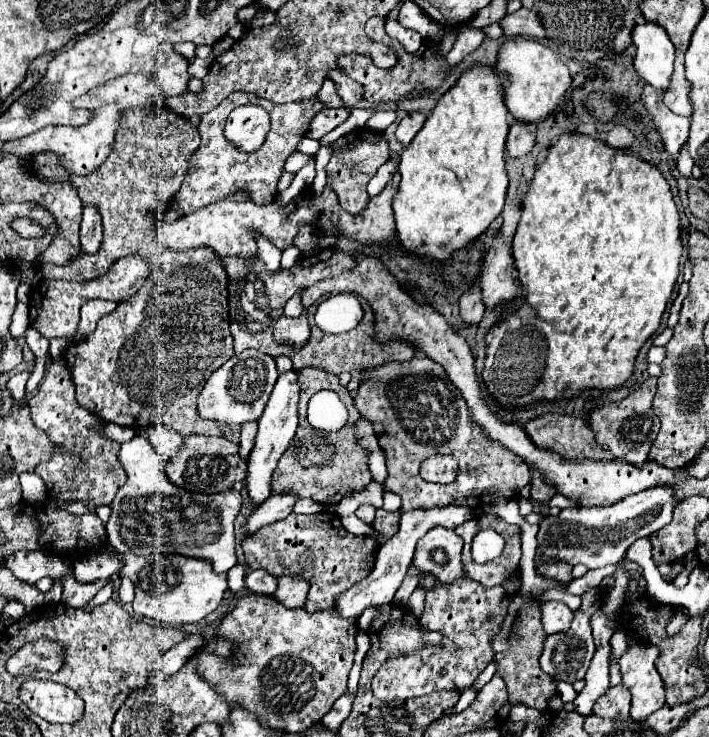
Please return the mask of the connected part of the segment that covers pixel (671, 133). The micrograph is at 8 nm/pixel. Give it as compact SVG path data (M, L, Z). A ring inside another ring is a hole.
M646 85L644 87L644 93L642 93L642 103L648 109L648 113L652 115L652 121L654 121L654 125L658 127L658 131L662 135L662 141L664 141L666 151L672 157L676 157L678 151L680 151L680 147L688 139L690 119L688 117L674 115L672 111L668 111L666 105L662 103L662 93L664 93L662 89L656 89L652 85Z

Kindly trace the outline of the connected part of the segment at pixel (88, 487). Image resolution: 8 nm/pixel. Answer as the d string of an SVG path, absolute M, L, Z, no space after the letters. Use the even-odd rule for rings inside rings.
M54 361L48 369L44 381L38 391L28 401L32 409L32 421L38 429L46 433L54 443L54 453L50 461L38 463L36 473L44 479L50 495L62 495L68 499L90 499L96 507L110 505L116 489L124 485L126 473L118 461L118 445L116 441L104 441L92 433L92 425L98 425L92 413L82 409L74 399L74 383L70 379L70 371L66 363Z

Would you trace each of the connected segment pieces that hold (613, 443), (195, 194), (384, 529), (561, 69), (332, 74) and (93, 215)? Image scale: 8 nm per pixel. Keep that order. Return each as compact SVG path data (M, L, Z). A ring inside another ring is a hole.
M650 377L624 401L608 403L602 409L594 409L588 421L596 433L596 443L608 449L614 457L634 457L634 465L642 467L648 461L648 451L660 431L660 419L652 409L654 395L656 395L656 379Z
M232 93L216 109L212 109L210 113L200 117L198 131L202 135L202 145L192 155L190 173L186 175L180 191L176 193L178 195L178 211L184 215L194 213L200 207L212 205L216 201L226 199L228 195L238 193L242 189L240 185L266 185L266 205L272 203L276 199L276 183L284 171L286 157L296 151L298 141L306 135L310 121L314 119L314 115L320 109L324 109L324 103L318 97L308 99L308 101L292 101L292 103L278 105L278 103L260 99L252 93ZM240 105L260 105L270 115L272 129L268 133L268 139L256 153L240 153L240 149L228 145L228 141L224 137L224 125L226 125L228 115L232 109L236 109Z
M378 509L376 511L376 519L374 519L374 529L384 535L384 537L390 537L396 533L398 529L398 521L400 521L400 513L388 513L384 509Z
M516 37L506 39L498 49L496 71L502 77L504 103L508 111L524 123L540 123L548 117L550 111L558 107L566 89L570 87L570 72L566 63L540 41Z
M338 67L330 69L326 73L326 77L336 83L336 91L338 91L338 95L344 101L346 107L352 107L358 101L362 101L362 89L360 89L360 85L356 85L356 81L352 81L342 69L338 69Z
M84 205L82 207L82 221L80 221L80 247L84 253L96 253L102 241L102 219L96 207Z

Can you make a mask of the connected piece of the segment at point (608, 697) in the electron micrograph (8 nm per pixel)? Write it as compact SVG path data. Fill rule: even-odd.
M624 685L610 687L596 703L594 703L594 715L604 719L628 719L630 711L630 691Z

